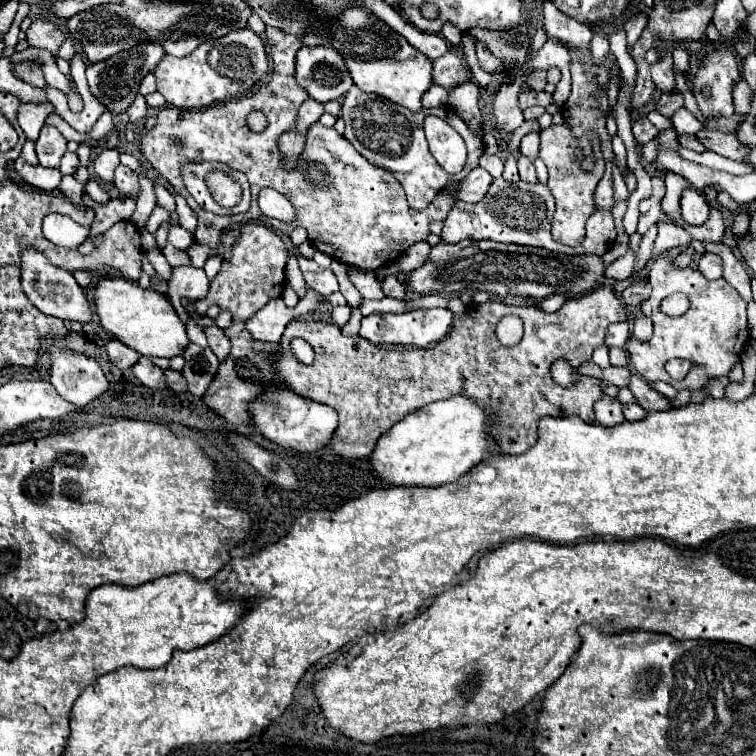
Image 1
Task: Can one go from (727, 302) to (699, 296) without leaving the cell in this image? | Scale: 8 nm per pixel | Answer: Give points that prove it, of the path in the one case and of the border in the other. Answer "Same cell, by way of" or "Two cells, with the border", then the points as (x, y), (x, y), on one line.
Same cell, by way of (713, 303)

